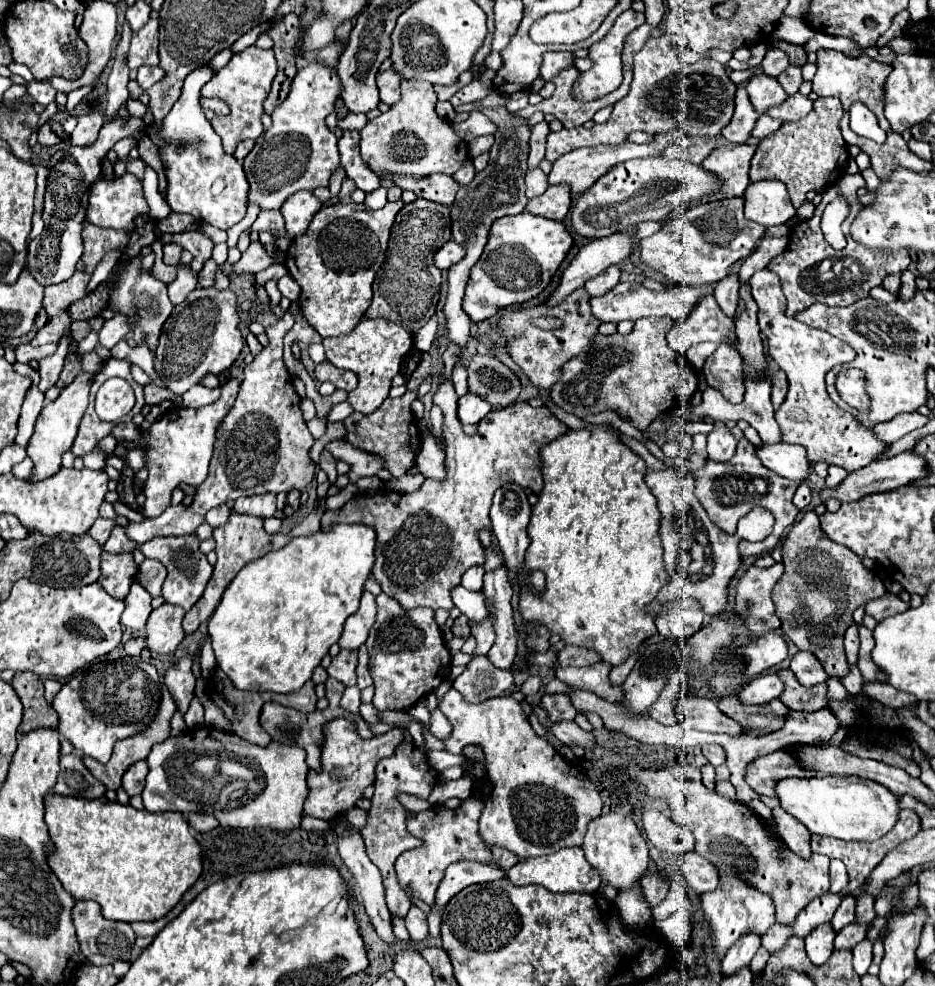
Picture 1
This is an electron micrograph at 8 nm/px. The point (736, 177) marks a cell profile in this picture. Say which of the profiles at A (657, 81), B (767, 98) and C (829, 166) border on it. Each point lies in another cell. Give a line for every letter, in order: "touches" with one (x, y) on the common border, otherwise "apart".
A: touches (707, 155)
B: apart
C: touches (749, 164)

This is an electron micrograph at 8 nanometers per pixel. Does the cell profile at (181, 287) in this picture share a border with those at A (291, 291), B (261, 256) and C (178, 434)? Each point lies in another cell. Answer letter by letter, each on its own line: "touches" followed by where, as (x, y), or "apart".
A: apart
B: apart
C: apart

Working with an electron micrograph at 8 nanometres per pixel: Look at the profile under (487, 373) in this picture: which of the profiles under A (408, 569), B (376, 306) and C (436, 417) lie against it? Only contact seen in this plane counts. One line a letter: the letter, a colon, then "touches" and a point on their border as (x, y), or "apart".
A: touches (504, 406)
B: apart
C: apart

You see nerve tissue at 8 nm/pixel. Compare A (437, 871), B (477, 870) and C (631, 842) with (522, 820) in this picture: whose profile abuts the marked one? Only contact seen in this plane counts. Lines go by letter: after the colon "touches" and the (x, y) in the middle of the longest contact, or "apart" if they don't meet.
A: touches (478, 823)
B: apart
C: touches (586, 828)

